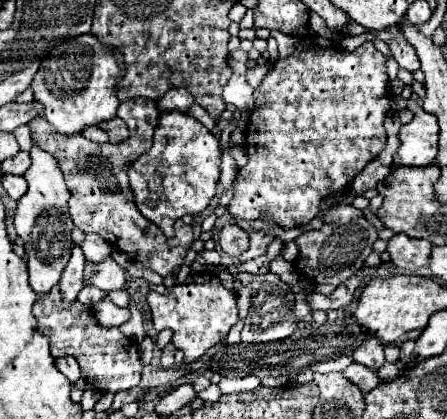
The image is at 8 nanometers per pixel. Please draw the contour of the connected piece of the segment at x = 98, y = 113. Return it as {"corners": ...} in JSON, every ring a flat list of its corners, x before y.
{"corners":[[80,35,62,41,44,61,36,77,32,79,32,91,36,101,44,105,46,121,58,133,80,133,88,125,116,117,120,105,116,97,118,83,122,79,120,51,100,43,94,35]]}

